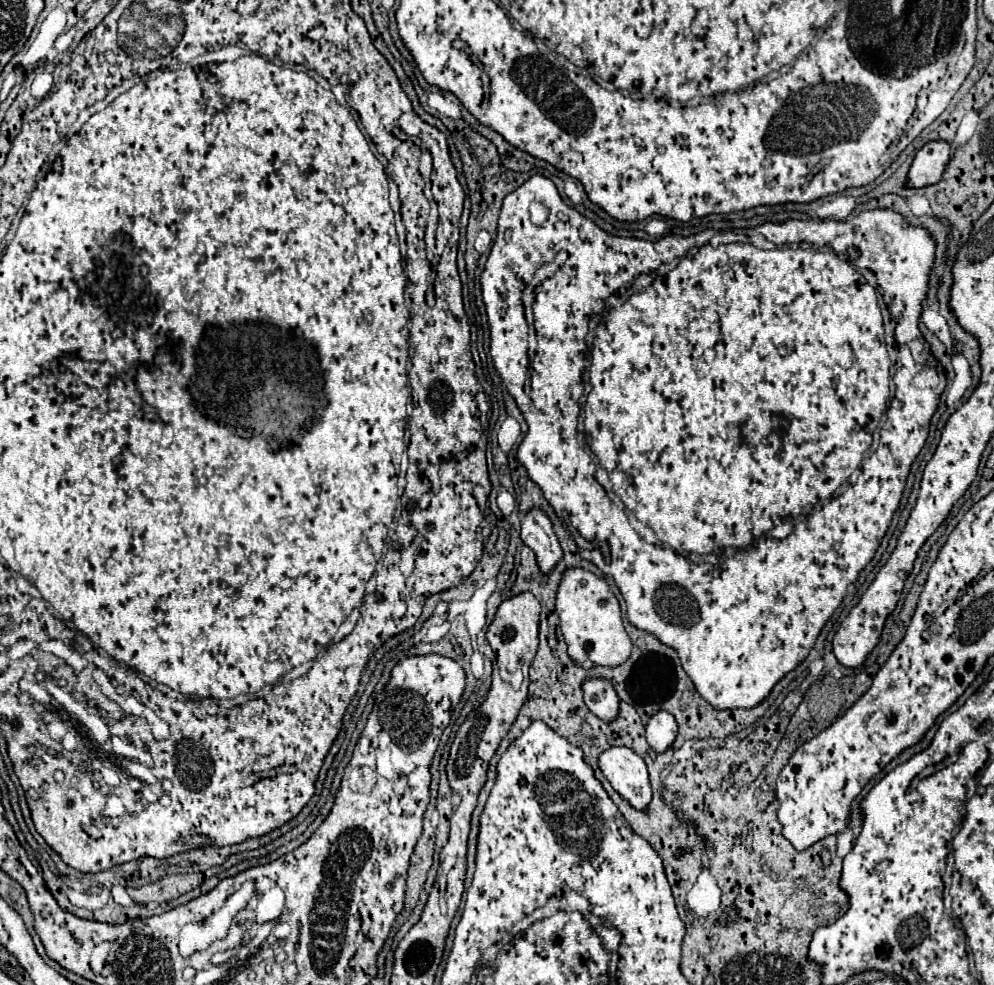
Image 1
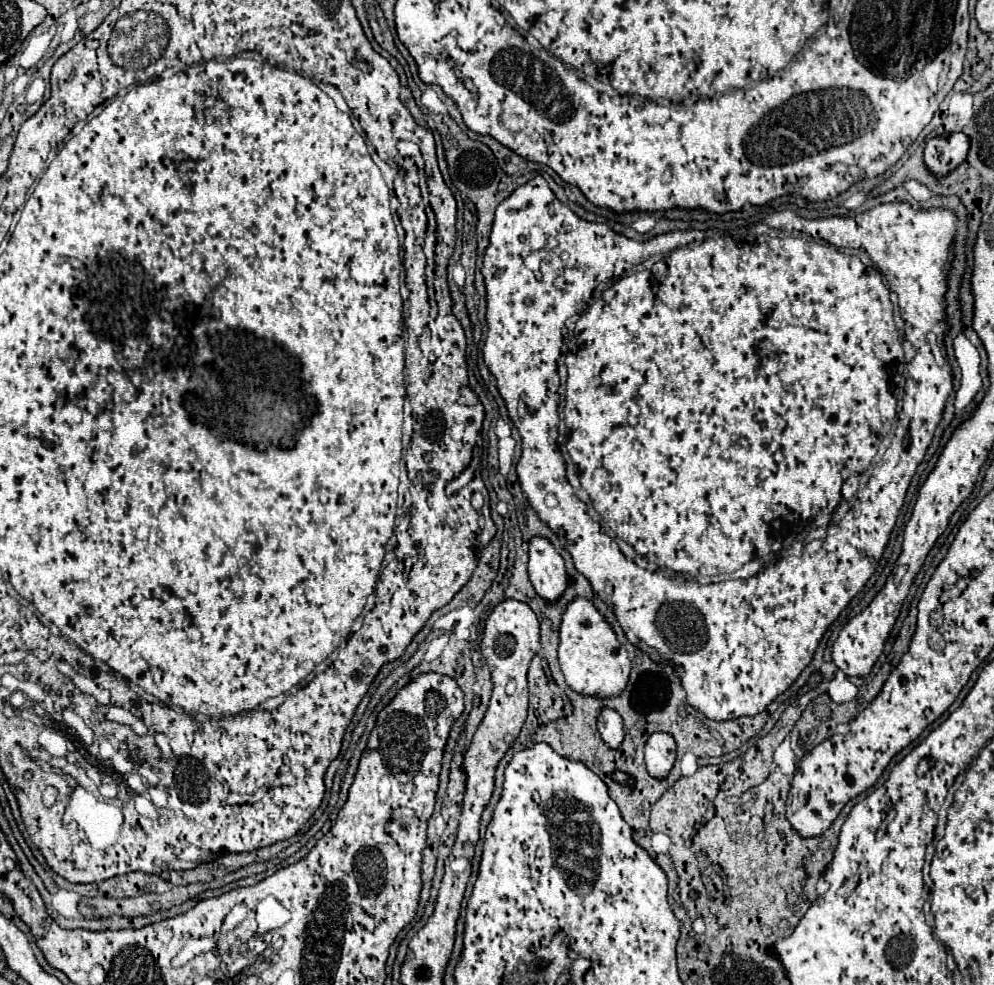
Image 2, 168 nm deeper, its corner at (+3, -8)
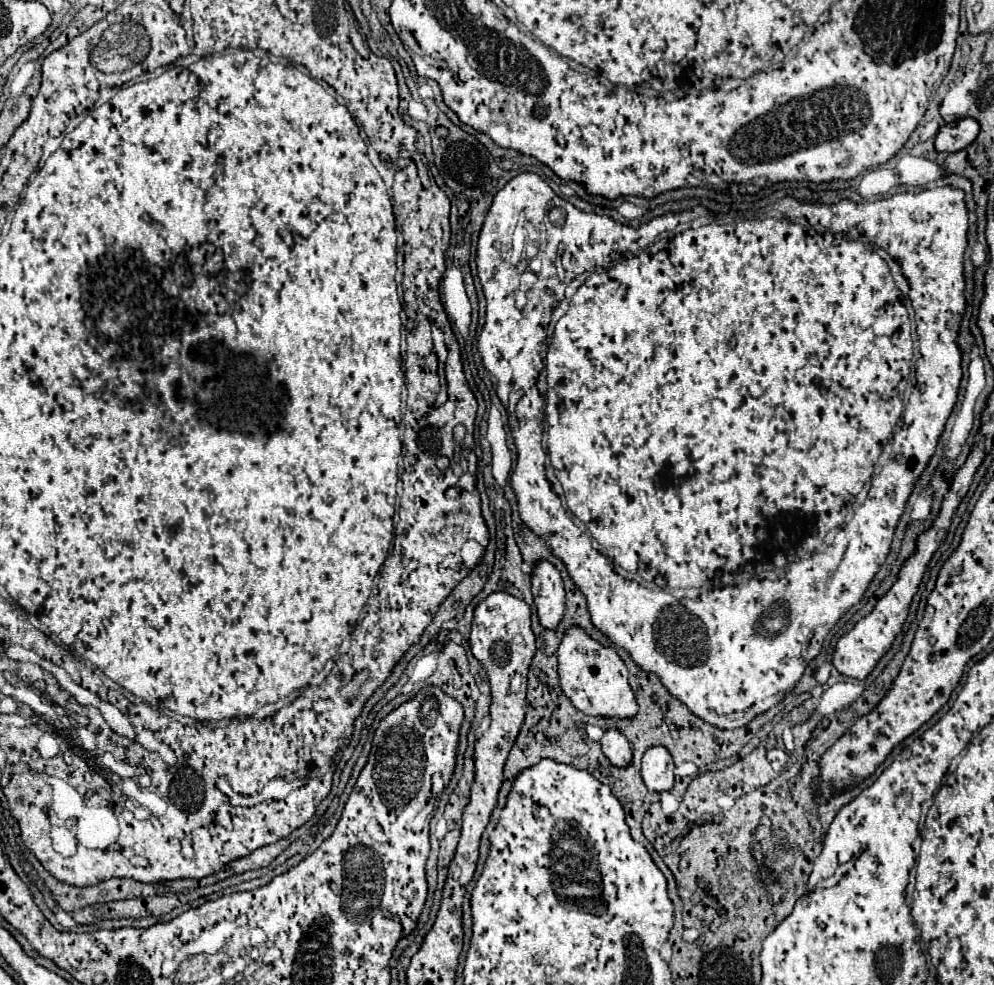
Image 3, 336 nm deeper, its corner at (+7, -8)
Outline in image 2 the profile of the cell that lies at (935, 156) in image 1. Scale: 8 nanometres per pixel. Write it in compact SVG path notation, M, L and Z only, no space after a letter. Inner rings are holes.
M963 132L935 136L925 146L925 164L937 176L949 174L965 160L967 152L969 152L969 136L965 136Z

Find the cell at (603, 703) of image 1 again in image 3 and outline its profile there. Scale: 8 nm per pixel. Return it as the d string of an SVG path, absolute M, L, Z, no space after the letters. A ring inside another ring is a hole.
M615 728L605 730L605 734L601 738L601 746L603 746L603 752L611 760L613 766L629 764L631 748L629 748L629 742L625 740L625 736L619 730L615 730Z

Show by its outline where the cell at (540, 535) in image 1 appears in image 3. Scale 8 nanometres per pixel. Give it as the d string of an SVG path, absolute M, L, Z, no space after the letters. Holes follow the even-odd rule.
M539 560L531 574L531 590L541 626L555 628L565 610L565 588L559 570L551 562Z

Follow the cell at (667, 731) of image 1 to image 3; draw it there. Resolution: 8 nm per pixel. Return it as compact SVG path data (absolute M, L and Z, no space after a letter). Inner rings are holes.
M651 746L643 754L641 776L649 790L663 792L673 786L673 758L665 746Z

